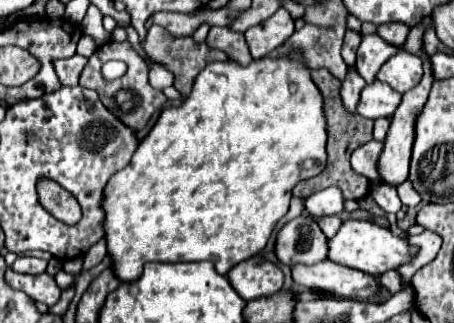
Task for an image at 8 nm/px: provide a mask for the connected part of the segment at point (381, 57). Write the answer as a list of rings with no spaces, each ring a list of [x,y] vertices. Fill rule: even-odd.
[[[377,33],[373,35],[365,35],[359,49],[357,49],[357,71],[361,73],[361,77],[367,83],[375,81],[375,75],[379,71],[379,67],[397,53],[399,49],[395,49],[395,45],[387,45],[387,41],[383,41]]]

